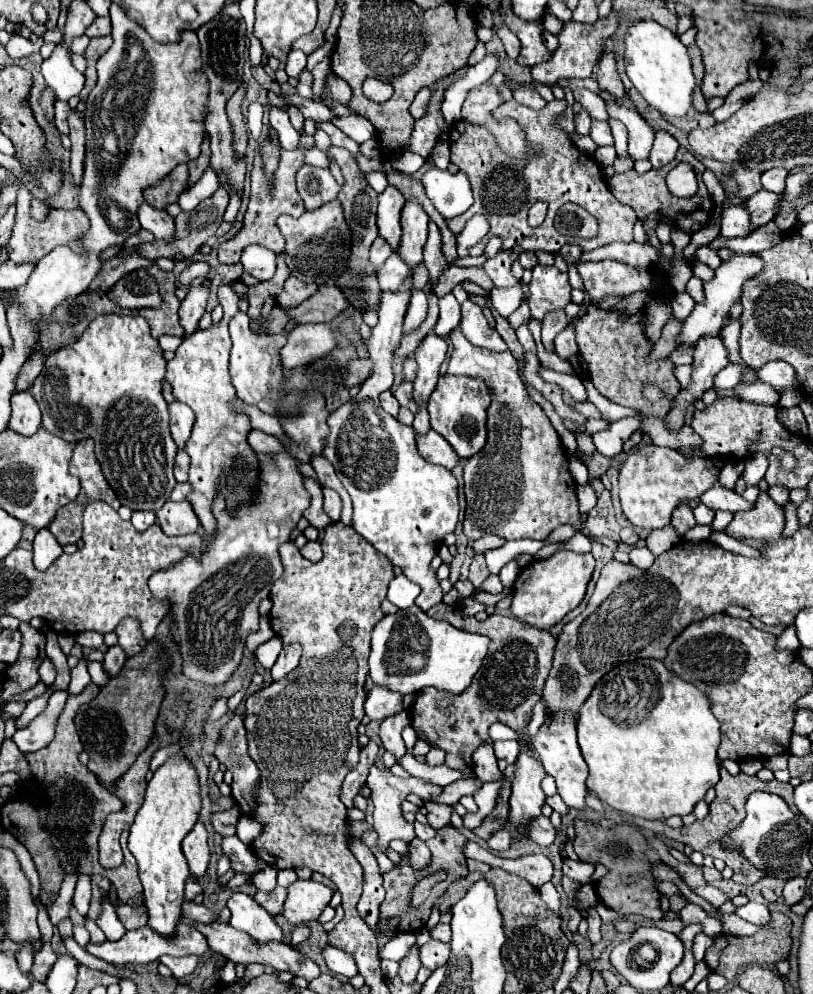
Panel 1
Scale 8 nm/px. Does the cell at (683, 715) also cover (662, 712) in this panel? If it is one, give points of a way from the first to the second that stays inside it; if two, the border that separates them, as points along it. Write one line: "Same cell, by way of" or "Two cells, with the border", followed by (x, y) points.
Same cell, by way of (672, 717)

